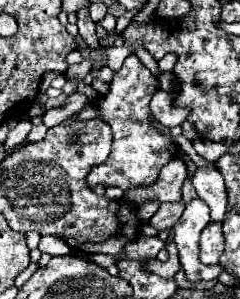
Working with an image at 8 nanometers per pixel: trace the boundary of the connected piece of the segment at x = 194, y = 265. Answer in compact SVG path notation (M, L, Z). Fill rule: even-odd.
M195 198L187 204L183 216L173 226L175 244L179 252L179 264L189 282L216 279L223 271L220 265L205 266L199 262L199 234L209 224L209 206Z

